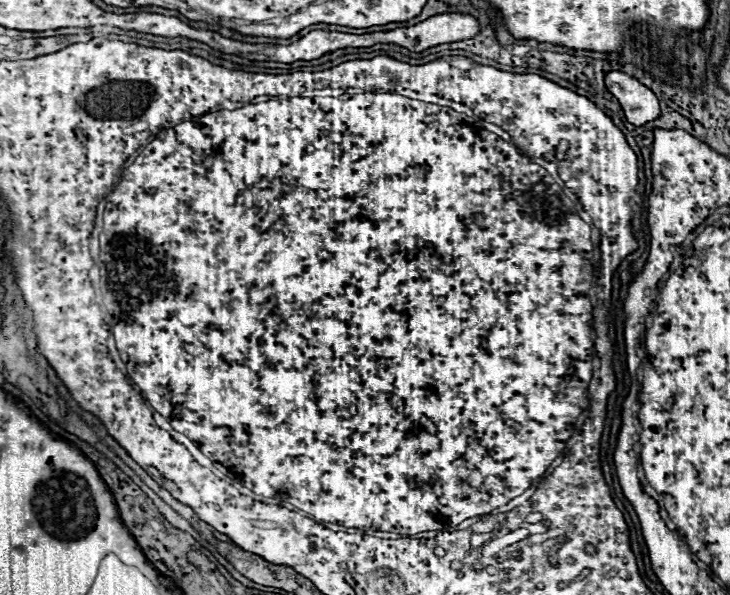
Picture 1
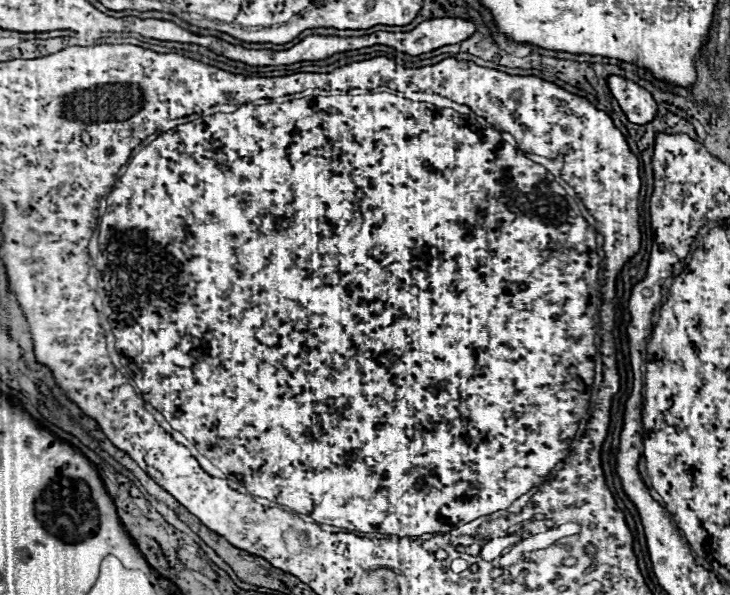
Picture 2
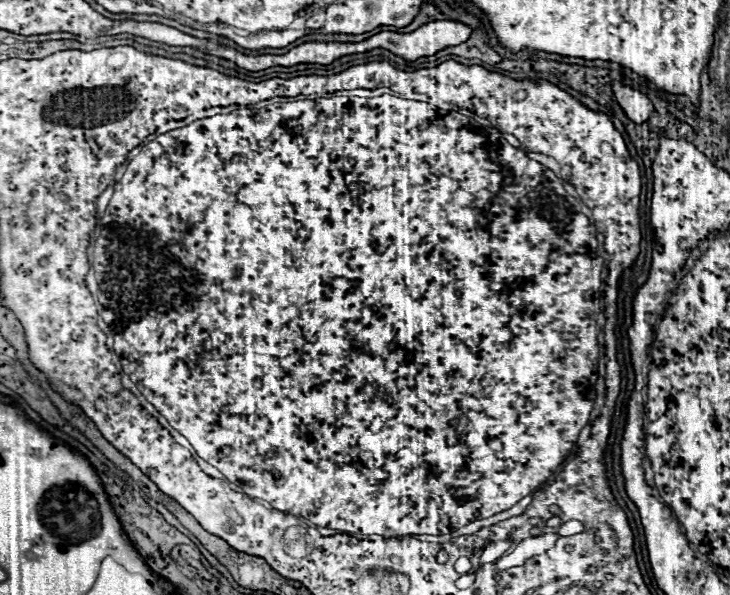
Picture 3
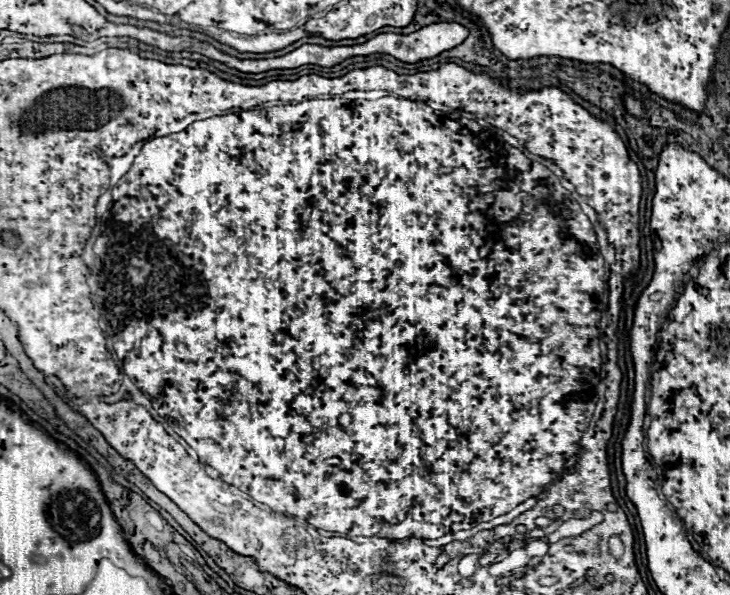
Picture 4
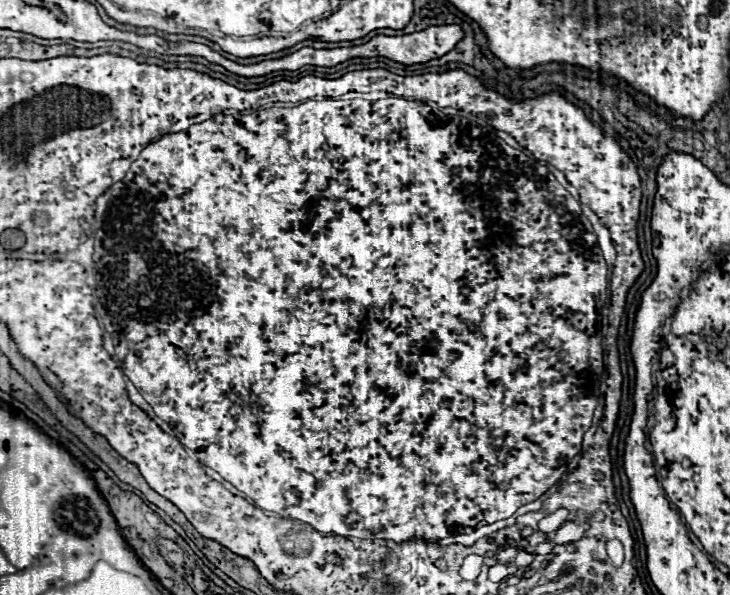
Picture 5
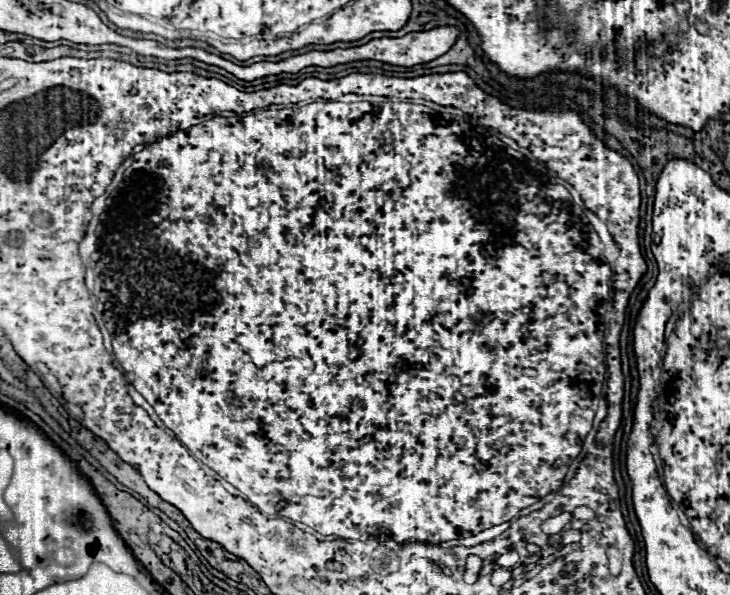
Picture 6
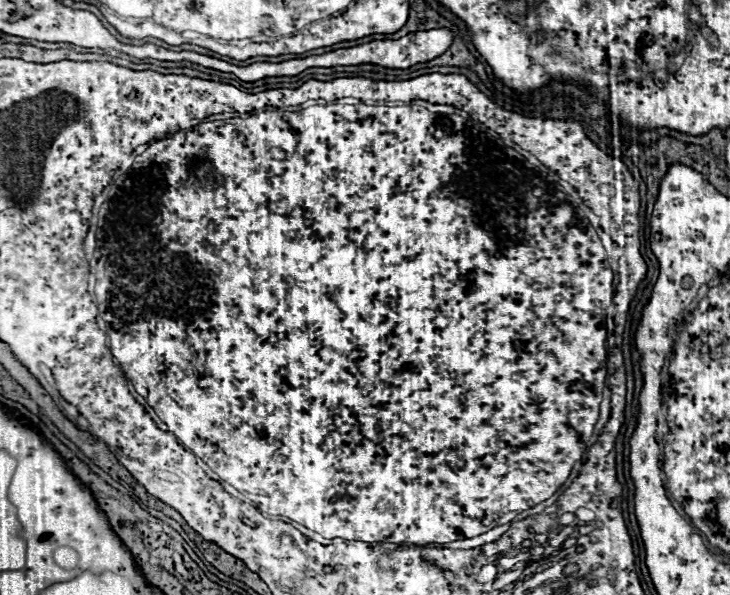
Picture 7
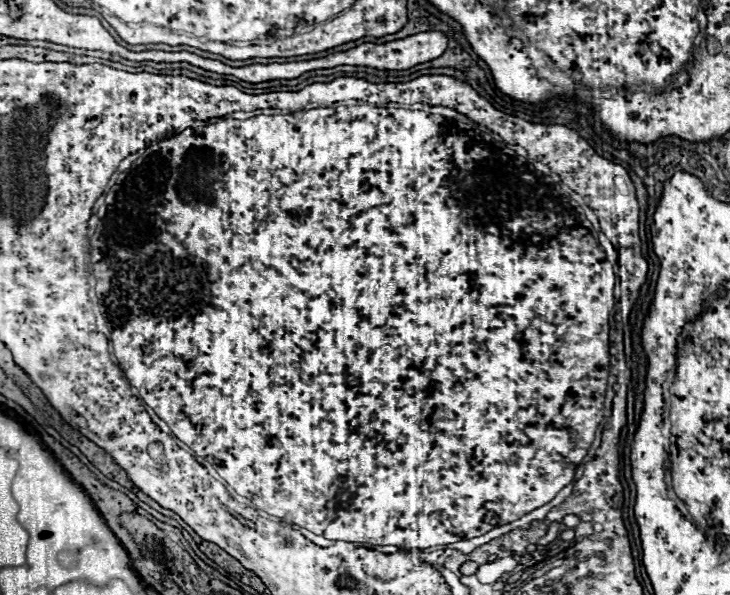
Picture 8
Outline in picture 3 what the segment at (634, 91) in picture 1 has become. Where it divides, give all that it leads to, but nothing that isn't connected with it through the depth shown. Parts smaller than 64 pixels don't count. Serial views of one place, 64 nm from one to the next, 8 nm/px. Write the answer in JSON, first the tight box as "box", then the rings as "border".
{"box":[612,82,654,124],"border":[[[614,82],[612,88],[614,88],[614,96],[616,96],[618,104],[622,106],[622,110],[626,112],[626,116],[632,122],[642,124],[652,116],[654,104],[650,102],[650,98],[646,94],[642,94],[640,90],[634,90],[630,86],[624,86],[622,82]]]}

